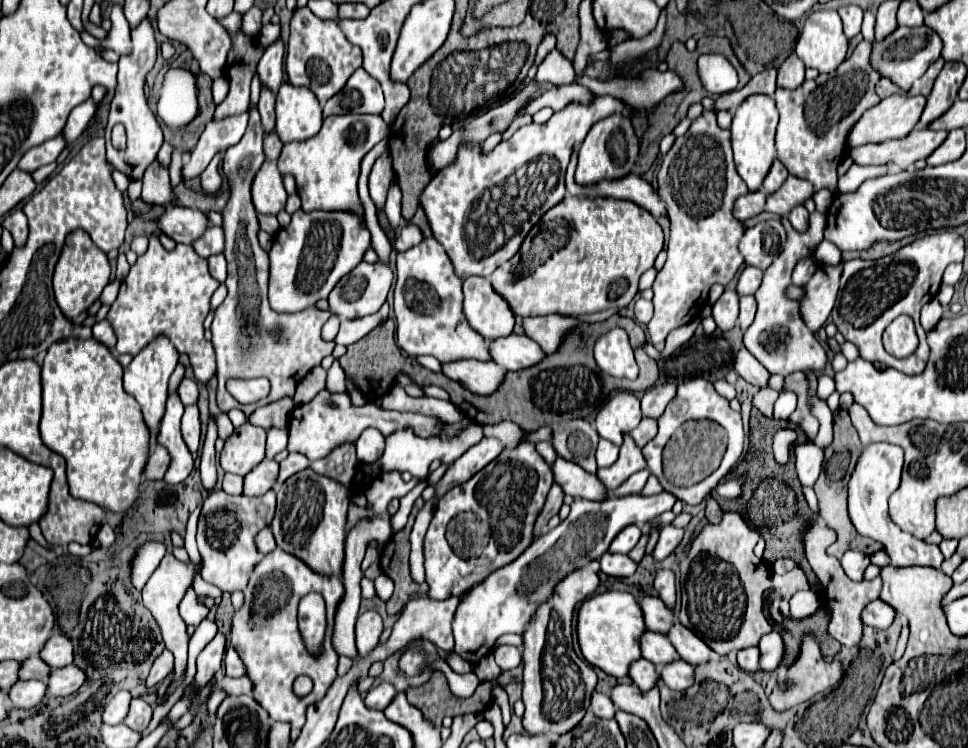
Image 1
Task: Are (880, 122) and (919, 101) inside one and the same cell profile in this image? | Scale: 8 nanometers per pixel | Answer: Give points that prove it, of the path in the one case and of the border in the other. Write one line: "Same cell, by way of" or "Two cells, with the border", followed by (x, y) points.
Same cell, by way of (901, 113)

